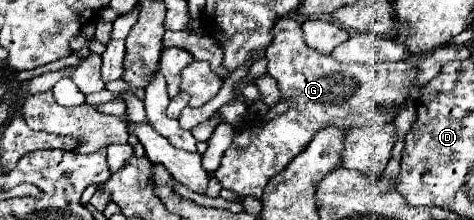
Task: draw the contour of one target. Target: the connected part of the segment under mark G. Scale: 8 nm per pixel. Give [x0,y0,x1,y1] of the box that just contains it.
[215,18,415,200]

